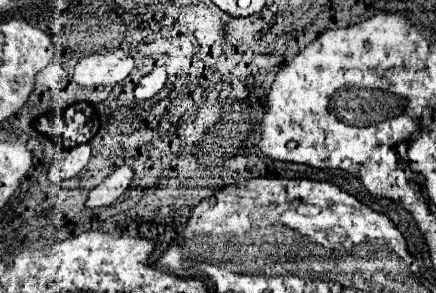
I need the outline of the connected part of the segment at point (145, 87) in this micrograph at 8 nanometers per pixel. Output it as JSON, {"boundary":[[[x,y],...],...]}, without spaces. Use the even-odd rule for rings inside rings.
{"boundary":[[[158,68],[158,70],[152,70],[150,74],[146,74],[138,82],[134,94],[138,100],[146,100],[146,98],[152,98],[154,94],[158,94],[164,88],[164,84],[166,84],[166,70]]]}

